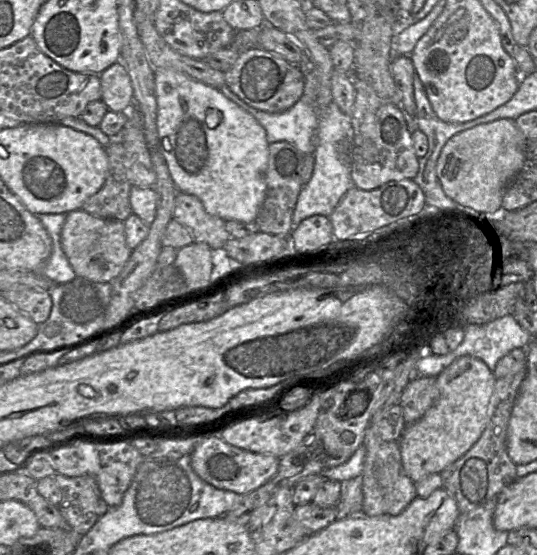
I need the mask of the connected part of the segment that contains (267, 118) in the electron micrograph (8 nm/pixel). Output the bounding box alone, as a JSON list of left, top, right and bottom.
[219,86,354,228]

